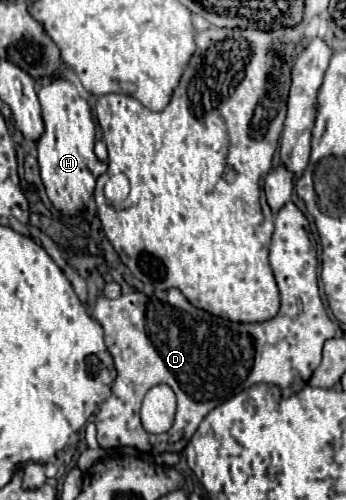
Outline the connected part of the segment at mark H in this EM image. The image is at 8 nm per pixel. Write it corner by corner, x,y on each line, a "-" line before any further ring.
66,77
38,79
36,93
42,105
44,121
44,133
36,139
42,183
56,209
66,215
76,215
86,207
86,201
94,193
96,179
108,169
106,163
98,161
94,155
96,125
92,121
90,105
80,97
74,83

